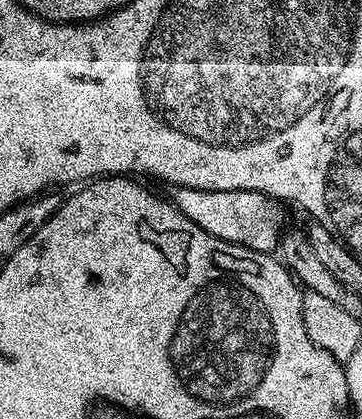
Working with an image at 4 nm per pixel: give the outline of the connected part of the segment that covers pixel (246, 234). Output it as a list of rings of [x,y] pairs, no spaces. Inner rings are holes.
[[[176,187],[171,194],[171,201],[179,212],[211,236],[263,254],[270,254],[278,248],[283,226],[279,221],[278,206],[270,196],[251,190],[201,190],[188,187]]]

